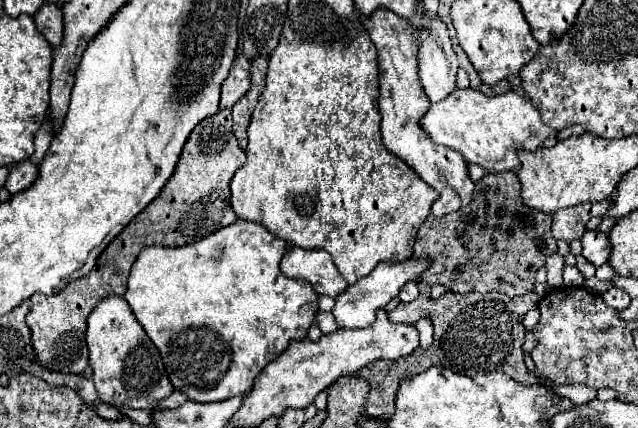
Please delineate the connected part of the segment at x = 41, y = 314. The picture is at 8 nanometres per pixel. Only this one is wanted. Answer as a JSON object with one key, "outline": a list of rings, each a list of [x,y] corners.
{"outline":[[[222,109],[216,115],[204,119],[196,125],[184,151],[180,155],[180,163],[176,165],[174,177],[168,179],[160,199],[124,231],[118,235],[110,247],[100,255],[96,267],[82,279],[68,283],[62,291],[46,297],[32,295],[32,307],[26,315],[26,323],[32,329],[32,345],[36,351],[36,359],[58,373],[80,373],[88,367],[88,347],[86,347],[86,319],[90,311],[106,299],[110,293],[124,295],[126,283],[130,275],[130,267],[134,265],[138,253],[148,245],[166,245],[166,247],[182,247],[196,243],[210,233],[222,229],[224,225],[234,223],[238,217],[230,205],[230,181],[238,167],[246,163],[246,153],[238,147],[236,135],[232,131],[232,111]]]}

